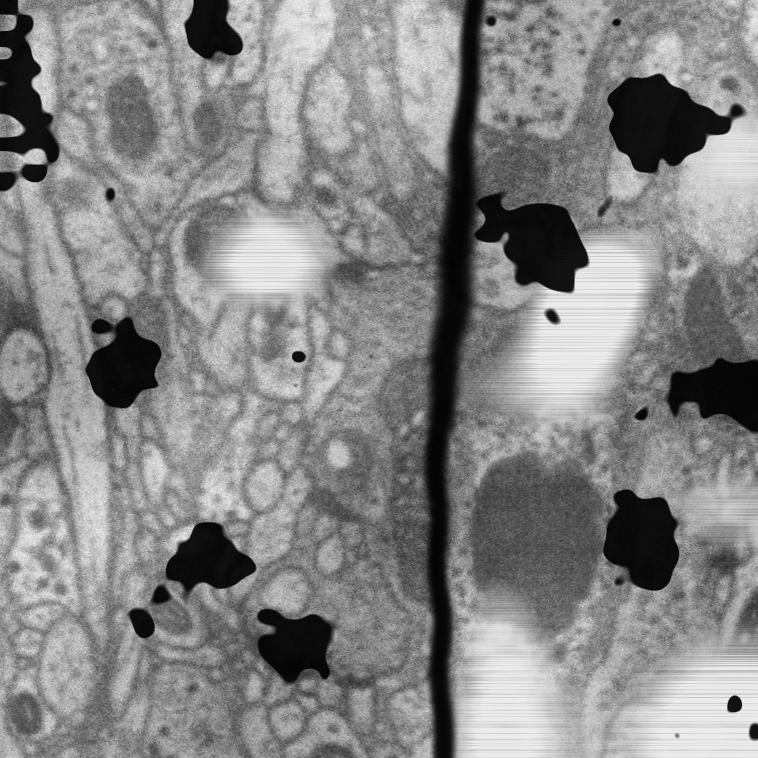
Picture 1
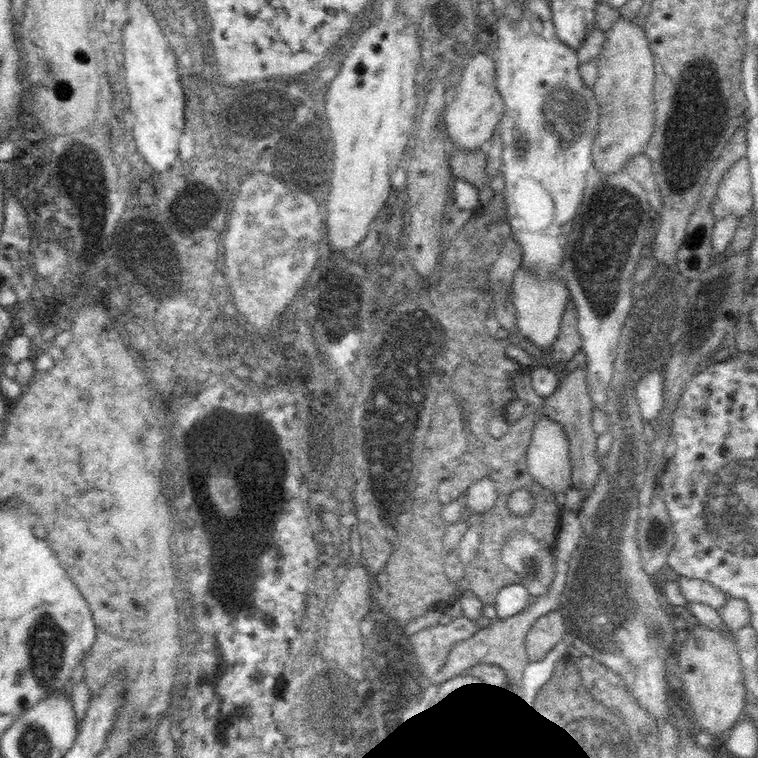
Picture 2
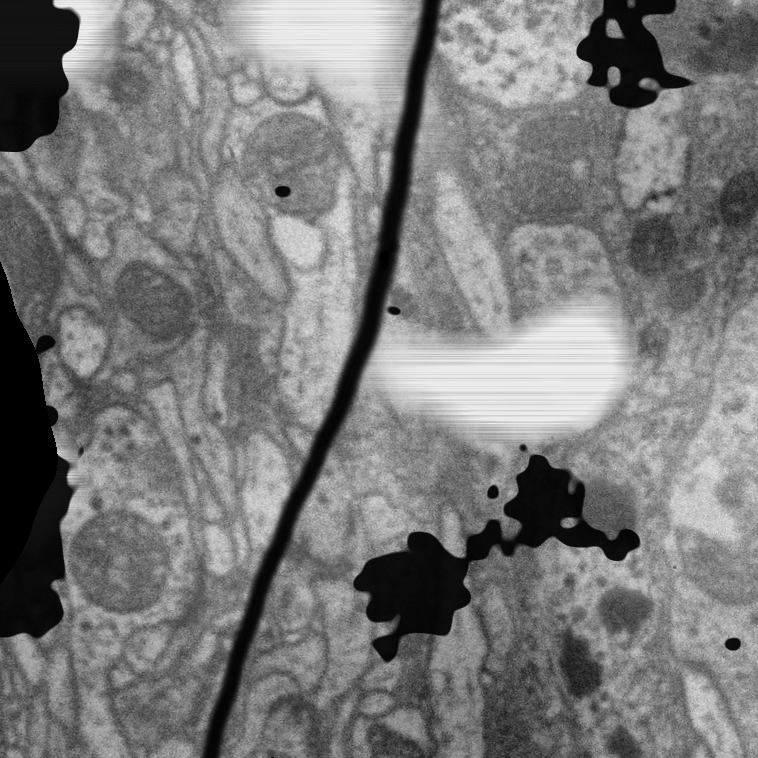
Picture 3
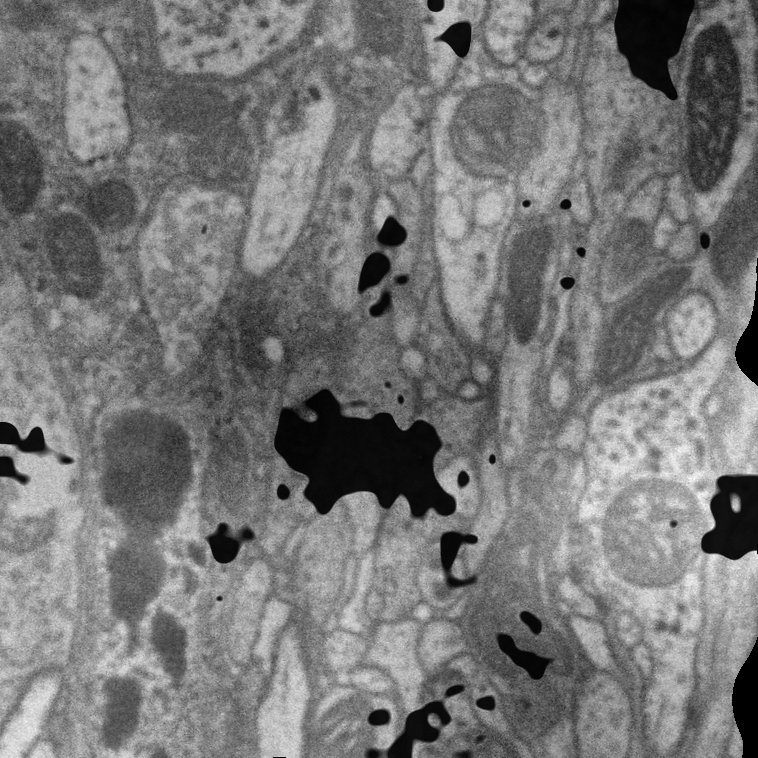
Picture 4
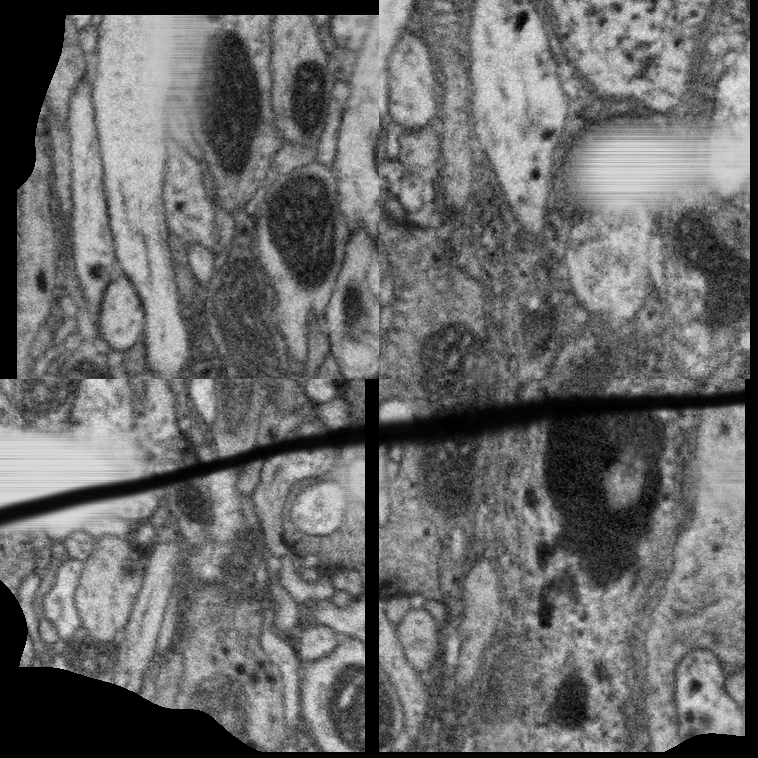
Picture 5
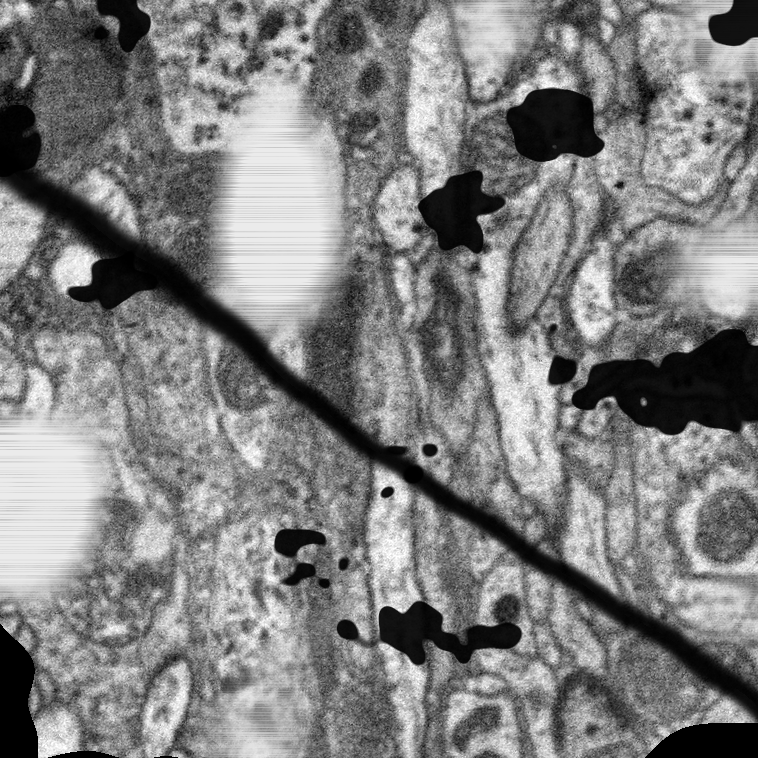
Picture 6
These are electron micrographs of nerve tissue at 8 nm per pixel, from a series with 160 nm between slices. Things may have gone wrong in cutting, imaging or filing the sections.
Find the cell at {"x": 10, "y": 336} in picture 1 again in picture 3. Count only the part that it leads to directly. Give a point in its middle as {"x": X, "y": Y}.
{"x": 82, "y": 342}

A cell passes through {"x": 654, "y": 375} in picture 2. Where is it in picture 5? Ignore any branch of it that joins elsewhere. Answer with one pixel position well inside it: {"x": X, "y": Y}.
{"x": 201, "y": 389}

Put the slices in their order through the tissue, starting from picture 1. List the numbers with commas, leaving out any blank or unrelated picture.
1, 5, 2, 4, 3, 6

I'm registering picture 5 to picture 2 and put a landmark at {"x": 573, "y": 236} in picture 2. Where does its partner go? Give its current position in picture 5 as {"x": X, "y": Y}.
{"x": 335, "y": 250}

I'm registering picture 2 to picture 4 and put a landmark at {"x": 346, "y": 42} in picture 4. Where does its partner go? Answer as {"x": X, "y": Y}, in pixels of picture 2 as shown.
{"x": 408, "y": 39}

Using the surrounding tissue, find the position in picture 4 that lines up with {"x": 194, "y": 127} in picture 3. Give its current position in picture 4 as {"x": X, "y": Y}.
{"x": 583, "y": 100}

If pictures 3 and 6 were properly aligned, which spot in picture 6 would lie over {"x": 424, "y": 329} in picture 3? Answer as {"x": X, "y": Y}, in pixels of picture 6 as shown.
{"x": 356, "y": 356}

